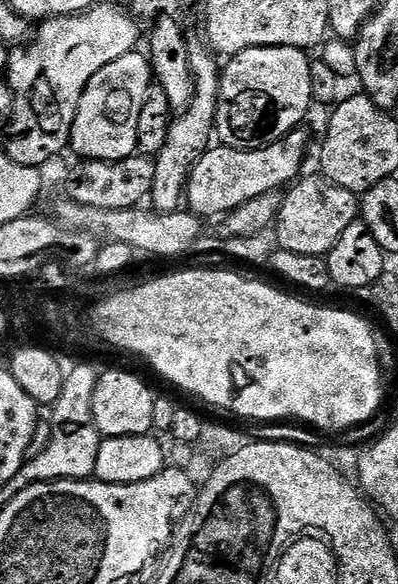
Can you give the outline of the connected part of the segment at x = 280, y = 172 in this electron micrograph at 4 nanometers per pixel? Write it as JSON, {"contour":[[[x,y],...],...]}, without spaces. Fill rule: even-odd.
{"contour":[[[303,127],[297,128],[277,143],[260,149],[234,149],[222,143],[208,149],[191,168],[185,194],[186,208],[200,219],[218,218],[249,203],[249,199],[286,190],[304,172],[307,144],[311,141],[305,130]]]}

